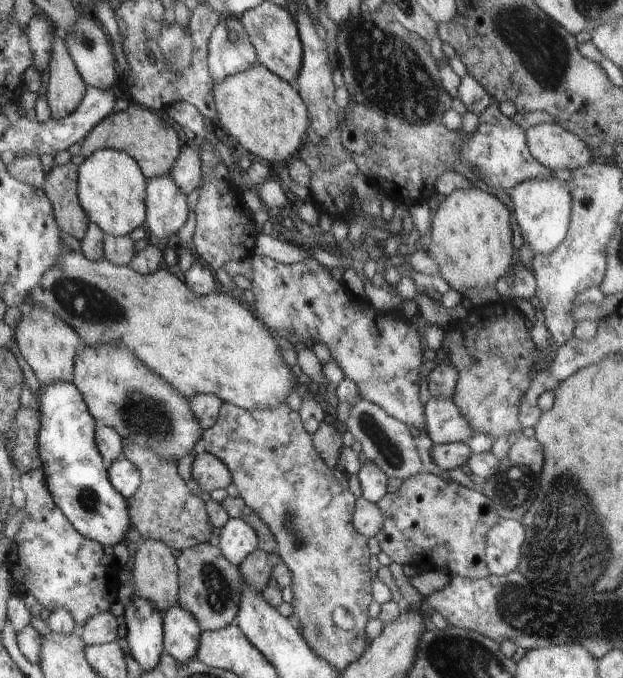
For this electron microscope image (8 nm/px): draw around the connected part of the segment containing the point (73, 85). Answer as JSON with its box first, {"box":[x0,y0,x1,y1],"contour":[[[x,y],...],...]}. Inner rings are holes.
{"box":[45,32,86,120],"contour":[[[54,32],[52,54],[48,63],[50,76],[48,76],[48,88],[45,94],[50,107],[51,119],[62,120],[78,108],[84,98],[86,84],[78,74],[76,65],[72,62],[59,32]]]}

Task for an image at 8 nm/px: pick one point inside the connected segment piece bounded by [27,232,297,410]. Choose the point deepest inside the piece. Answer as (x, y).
(212, 344)

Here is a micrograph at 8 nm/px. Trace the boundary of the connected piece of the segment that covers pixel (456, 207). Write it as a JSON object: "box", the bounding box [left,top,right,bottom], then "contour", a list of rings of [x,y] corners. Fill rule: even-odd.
{"box":[430,187,515,293],"contour":[[[477,187],[454,190],[431,217],[430,249],[440,275],[459,293],[466,288],[494,288],[515,263],[510,212],[494,194]]]}

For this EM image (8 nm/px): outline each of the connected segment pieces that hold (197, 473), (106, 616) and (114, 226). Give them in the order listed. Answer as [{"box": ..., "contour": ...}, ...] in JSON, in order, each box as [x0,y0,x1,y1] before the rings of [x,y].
[{"box":[191,449,233,492],"contour":[[[200,449],[194,459],[191,474],[202,492],[226,489],[233,482],[230,470],[217,456]]]},{"box":[78,611,118,646],"contour":[[[106,611],[104,614],[92,616],[78,631],[85,646],[90,646],[117,641],[118,628],[116,616]]]},{"box":[77,149,147,237],"contour":[[[100,149],[79,166],[77,196],[89,220],[104,235],[121,237],[130,235],[136,228],[145,227],[146,185],[147,179],[141,168],[129,154],[116,149]]]}]

